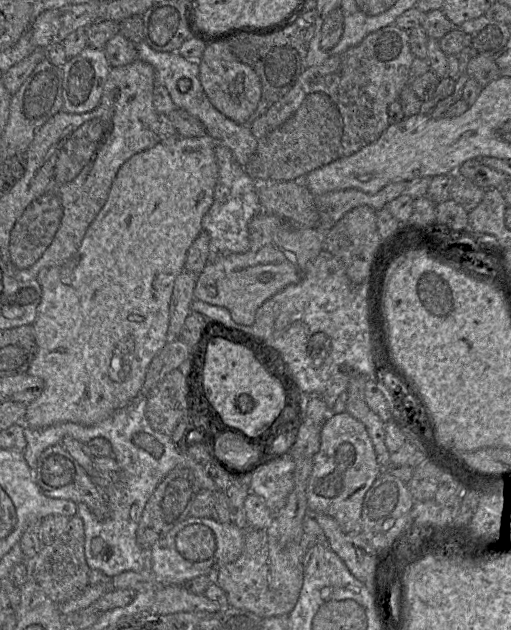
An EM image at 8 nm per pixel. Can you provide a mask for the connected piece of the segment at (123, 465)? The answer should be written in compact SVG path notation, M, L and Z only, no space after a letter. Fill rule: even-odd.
M138 396L127 406L116 410L105 420L84 426L73 422L59 423L42 429L34 429L24 425L26 447L23 456L33 471L42 452L50 446L61 444L65 436L70 436L82 443L87 443L96 437L107 439L112 446L112 457L120 467L120 482L116 482L117 500L110 504L111 514L104 521L98 520L84 503L77 504L76 515L84 524L85 546L84 554L90 570L99 570L113 578L123 572L140 572L148 567L148 550L142 549L136 540L136 530L144 507L162 479L176 466L190 468L202 490L219 491L206 467L180 452L170 436L155 431L146 417L146 398ZM100 537L104 540L108 553L95 556L92 554L92 539Z

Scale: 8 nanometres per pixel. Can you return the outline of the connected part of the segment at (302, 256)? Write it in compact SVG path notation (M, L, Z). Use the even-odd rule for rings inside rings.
M264 211L257 214L248 224L249 250L239 254L221 254L213 257L196 276L194 299L224 307L234 322L251 326L255 321L257 309L269 298L289 285L296 284L303 278L309 264L324 250L324 234L317 228L301 228Z

